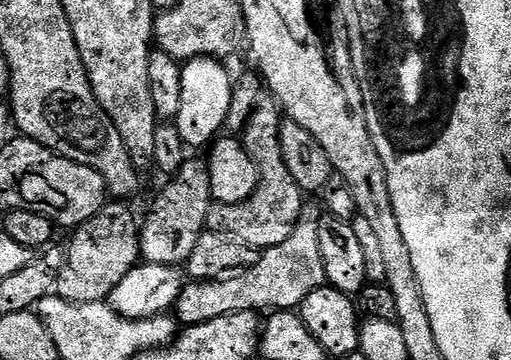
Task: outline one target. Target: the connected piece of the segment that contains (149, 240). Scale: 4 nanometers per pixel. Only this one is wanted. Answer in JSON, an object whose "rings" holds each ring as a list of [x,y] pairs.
{"rings":[[[189,160],[178,168],[176,174],[164,186],[164,191],[156,198],[152,211],[142,218],[140,226],[140,256],[150,264],[166,264],[183,267],[198,236],[202,236],[208,225],[208,209],[214,204],[210,180],[208,179],[207,161]]]}

